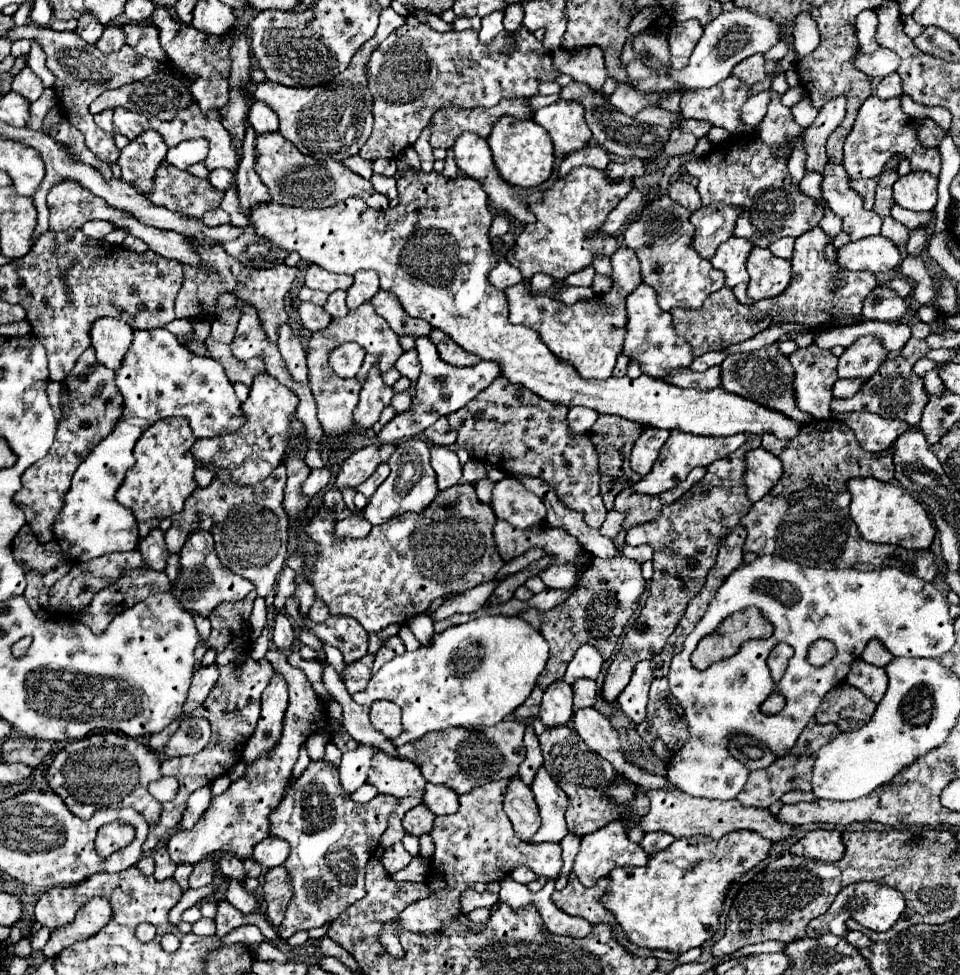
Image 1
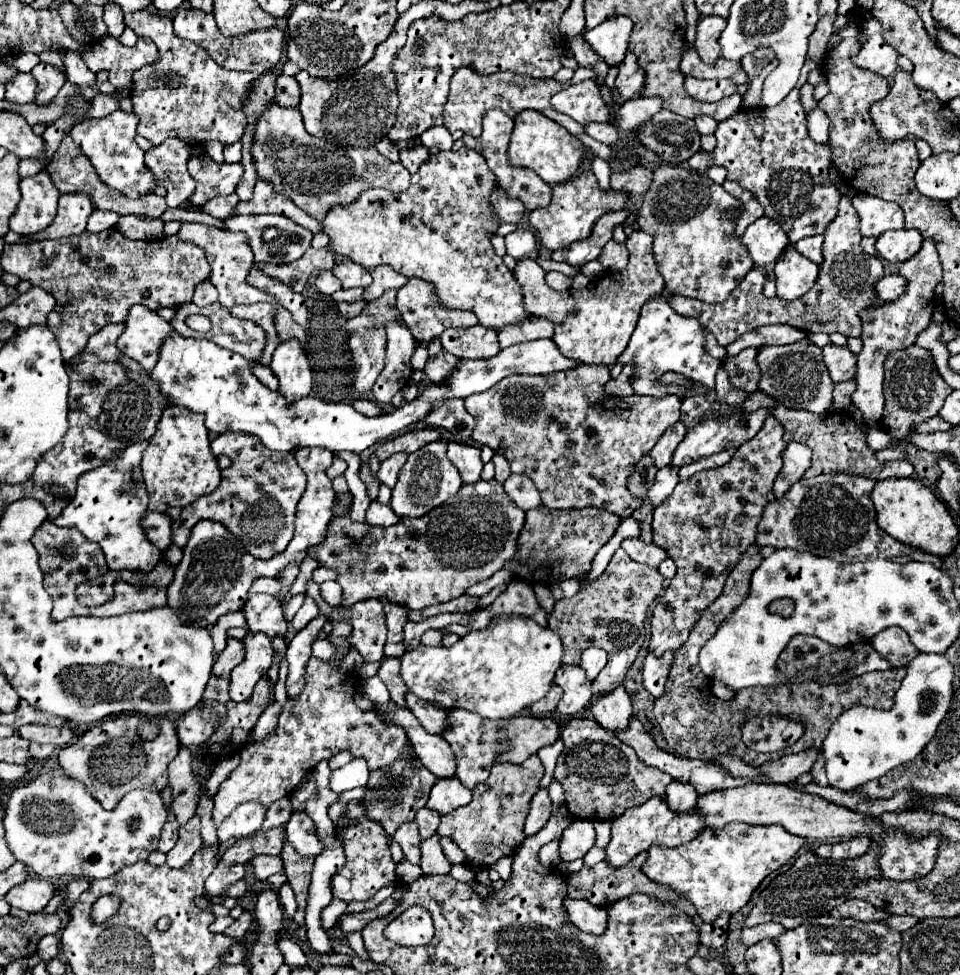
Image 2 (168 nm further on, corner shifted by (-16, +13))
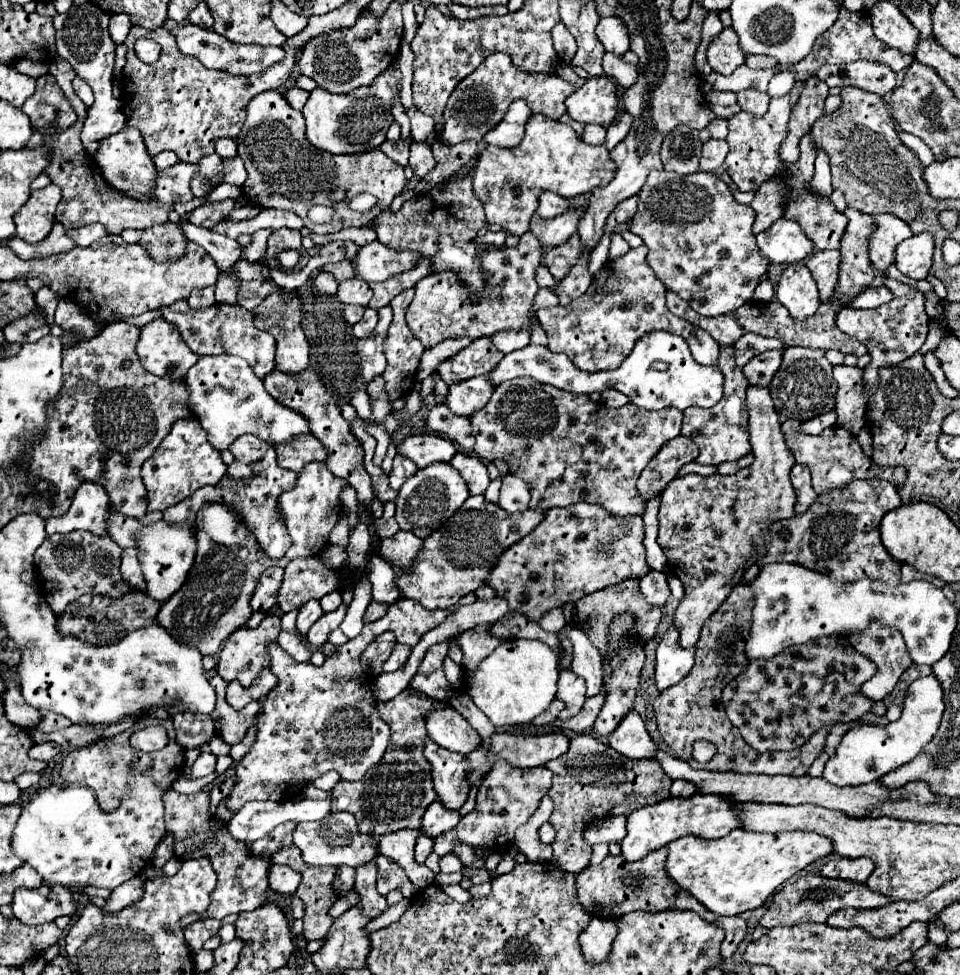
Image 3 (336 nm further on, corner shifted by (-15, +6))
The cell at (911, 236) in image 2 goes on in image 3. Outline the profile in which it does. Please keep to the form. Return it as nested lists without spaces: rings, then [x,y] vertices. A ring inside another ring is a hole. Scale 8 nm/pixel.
[[[921,232],[917,236],[911,236],[907,242],[901,242],[897,246],[897,268],[913,280],[925,280],[933,264],[933,250],[933,234]]]

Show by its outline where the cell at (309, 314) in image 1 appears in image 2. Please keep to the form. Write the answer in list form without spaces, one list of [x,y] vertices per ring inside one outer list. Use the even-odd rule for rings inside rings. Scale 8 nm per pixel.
[[[358,301],[358,303],[338,303],[338,311],[346,317],[346,319],[352,319],[356,317],[362,309],[364,309],[364,301]]]

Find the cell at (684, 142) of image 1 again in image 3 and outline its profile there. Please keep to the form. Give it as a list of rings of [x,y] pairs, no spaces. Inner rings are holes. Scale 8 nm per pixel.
[[[715,118],[715,120],[707,126],[707,130],[709,130],[711,136],[717,138],[717,140],[727,138],[727,118]]]

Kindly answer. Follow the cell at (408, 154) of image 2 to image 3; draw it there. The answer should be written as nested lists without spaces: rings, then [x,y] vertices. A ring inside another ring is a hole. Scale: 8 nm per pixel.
[[[413,142],[413,144],[411,144],[409,166],[411,166],[413,174],[417,174],[417,176],[421,176],[421,178],[435,168],[435,158],[433,158],[431,148],[429,148],[427,142]]]

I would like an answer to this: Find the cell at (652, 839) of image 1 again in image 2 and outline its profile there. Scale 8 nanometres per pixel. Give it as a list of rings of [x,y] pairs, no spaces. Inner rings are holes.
[[[670,783],[668,791],[666,791],[666,803],[672,811],[676,813],[688,813],[690,809],[696,807],[696,791],[692,789],[692,785],[684,785],[684,783]]]

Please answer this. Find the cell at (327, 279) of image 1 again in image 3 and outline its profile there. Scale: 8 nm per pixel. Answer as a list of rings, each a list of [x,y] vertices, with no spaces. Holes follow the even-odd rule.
[[[351,278],[351,280],[345,280],[339,284],[339,292],[337,292],[339,300],[343,304],[355,304],[355,306],[363,306],[367,308],[369,306],[369,300],[371,300],[371,288],[365,280],[361,278]]]

